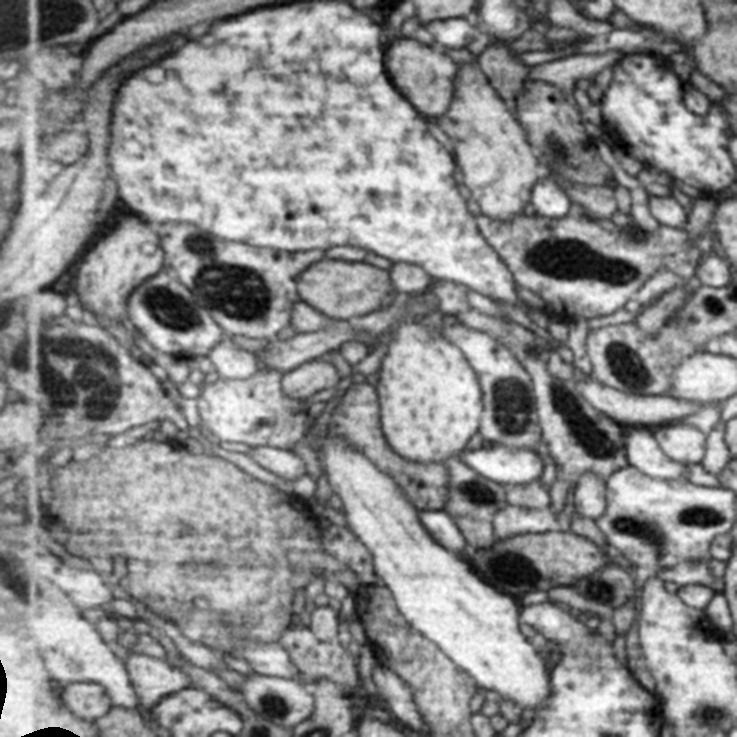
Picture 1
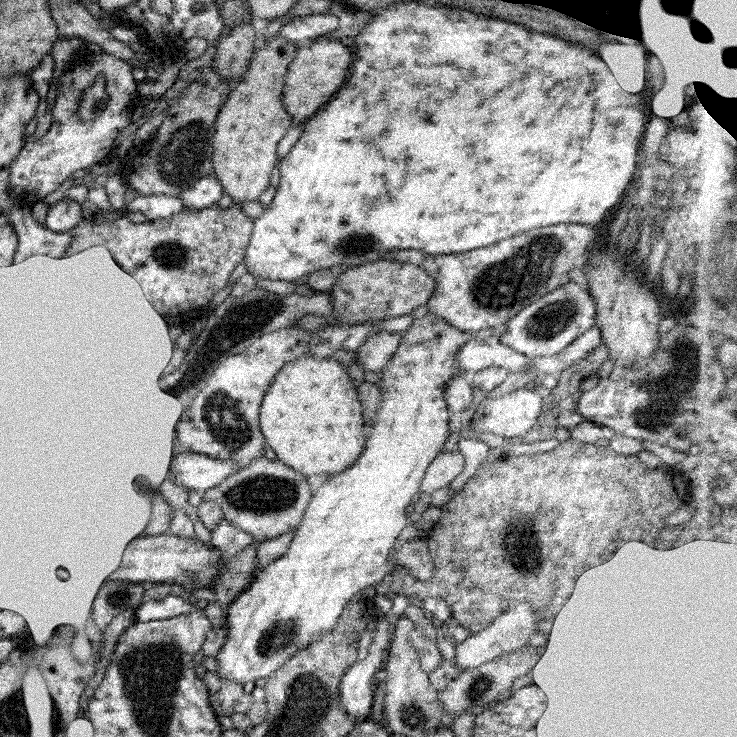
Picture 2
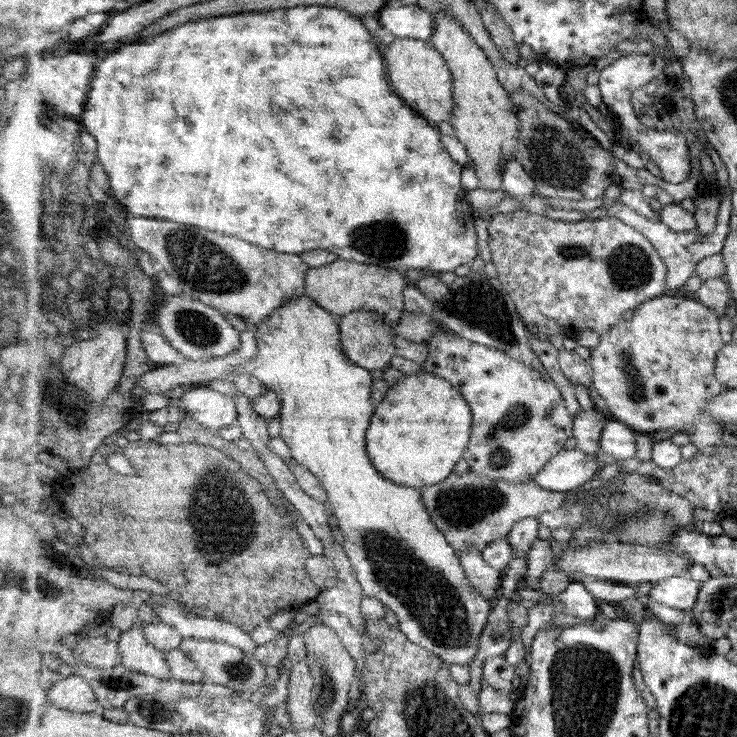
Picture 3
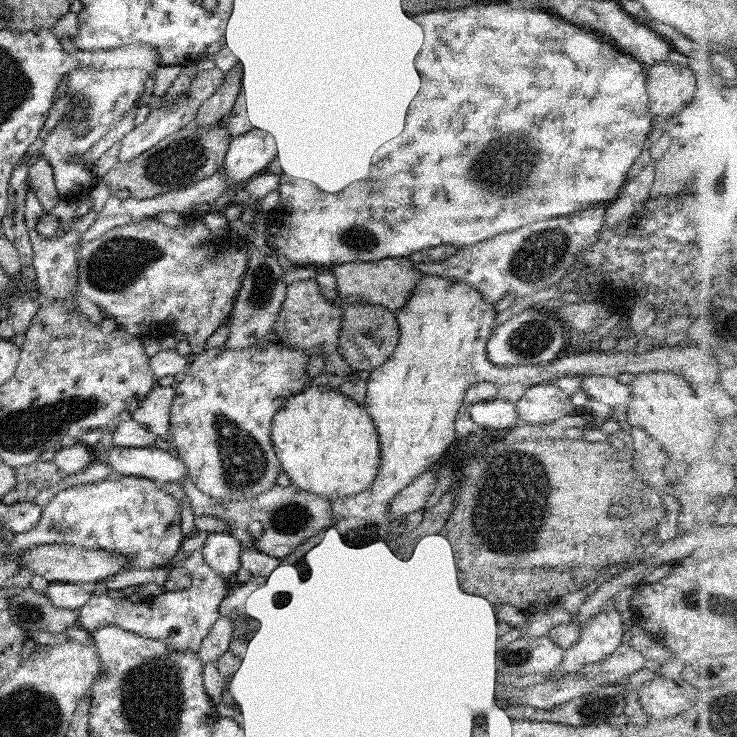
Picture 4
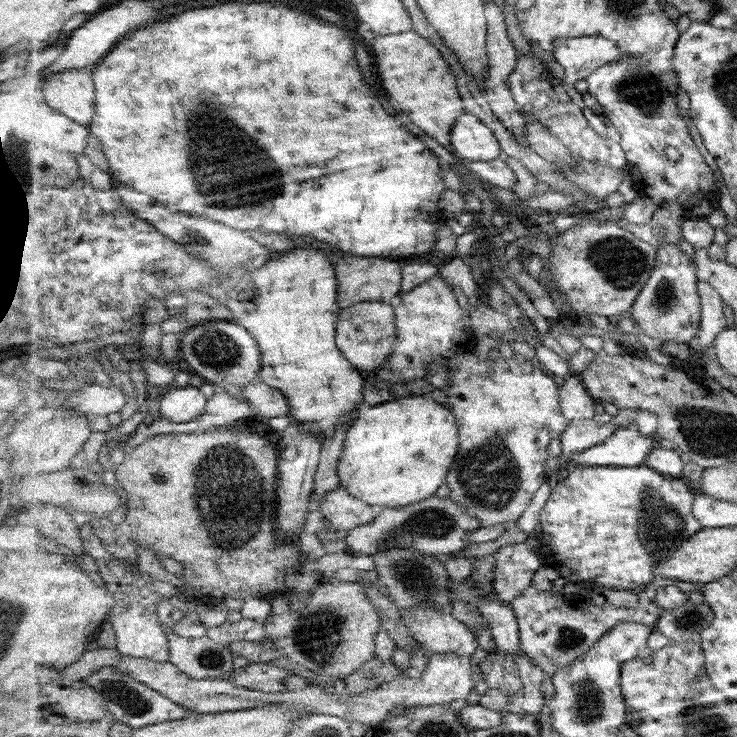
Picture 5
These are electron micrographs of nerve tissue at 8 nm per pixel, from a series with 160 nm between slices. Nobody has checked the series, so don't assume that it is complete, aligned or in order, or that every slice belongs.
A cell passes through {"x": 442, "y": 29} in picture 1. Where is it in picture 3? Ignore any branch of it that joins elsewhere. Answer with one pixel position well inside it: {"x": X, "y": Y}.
{"x": 410, "y": 22}

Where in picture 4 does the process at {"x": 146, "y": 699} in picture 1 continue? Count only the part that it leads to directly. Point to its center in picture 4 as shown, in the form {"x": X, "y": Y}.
{"x": 601, "y": 634}

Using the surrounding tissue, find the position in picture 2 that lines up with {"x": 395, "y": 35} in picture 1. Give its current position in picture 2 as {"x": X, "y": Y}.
{"x": 341, "y": 35}

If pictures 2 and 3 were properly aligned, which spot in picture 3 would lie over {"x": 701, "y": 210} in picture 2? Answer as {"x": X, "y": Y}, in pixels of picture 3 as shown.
{"x": 35, "y": 210}

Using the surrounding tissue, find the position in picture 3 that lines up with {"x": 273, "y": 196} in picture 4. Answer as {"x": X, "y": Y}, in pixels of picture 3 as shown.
{"x": 463, "y": 196}

